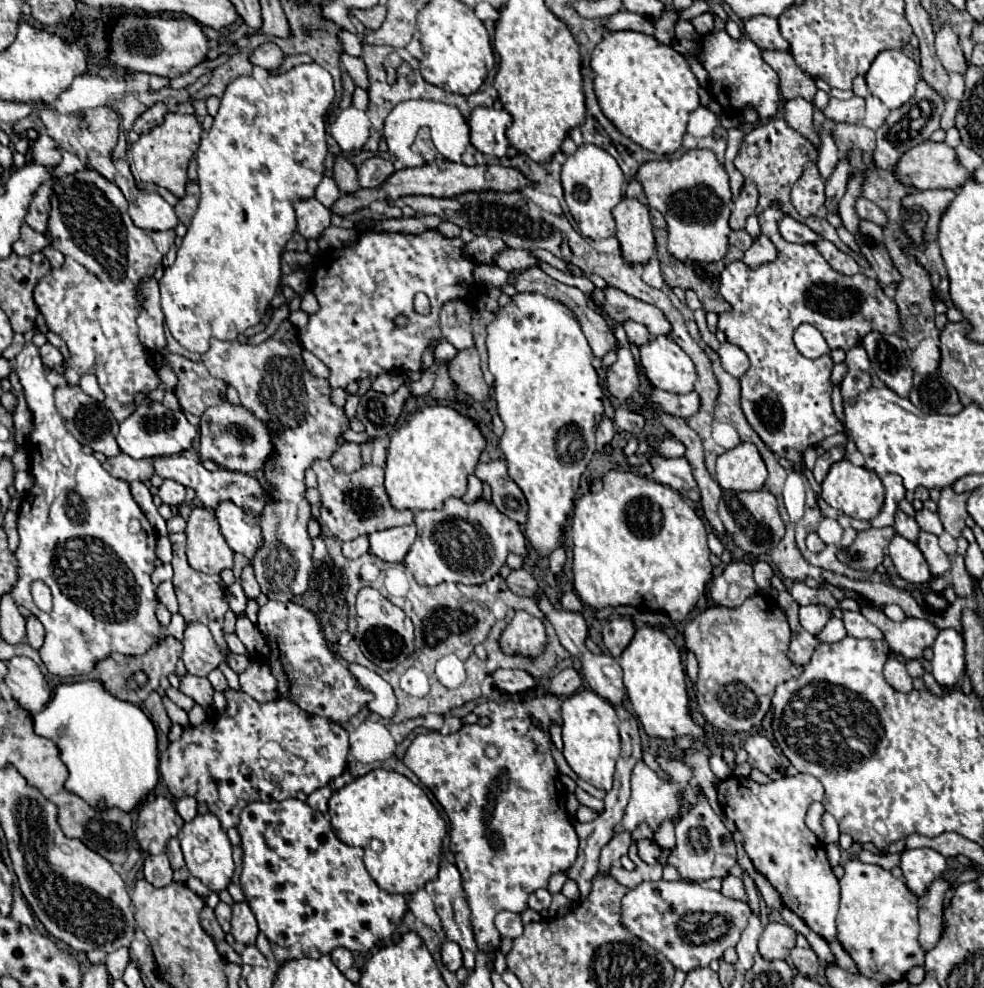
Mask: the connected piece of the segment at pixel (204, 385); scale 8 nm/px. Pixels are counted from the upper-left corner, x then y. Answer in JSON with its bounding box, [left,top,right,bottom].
[168,353,226,415]

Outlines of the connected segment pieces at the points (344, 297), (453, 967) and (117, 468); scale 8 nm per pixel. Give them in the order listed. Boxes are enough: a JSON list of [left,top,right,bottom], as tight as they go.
[[300,229,476,387],[442,941,462,971],[104,453,154,483]]

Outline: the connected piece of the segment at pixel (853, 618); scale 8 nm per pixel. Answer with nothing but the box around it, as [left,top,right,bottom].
[842,611,884,639]

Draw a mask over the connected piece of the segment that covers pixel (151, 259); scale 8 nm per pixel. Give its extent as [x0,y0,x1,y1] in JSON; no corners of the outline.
[34,169,176,405]

